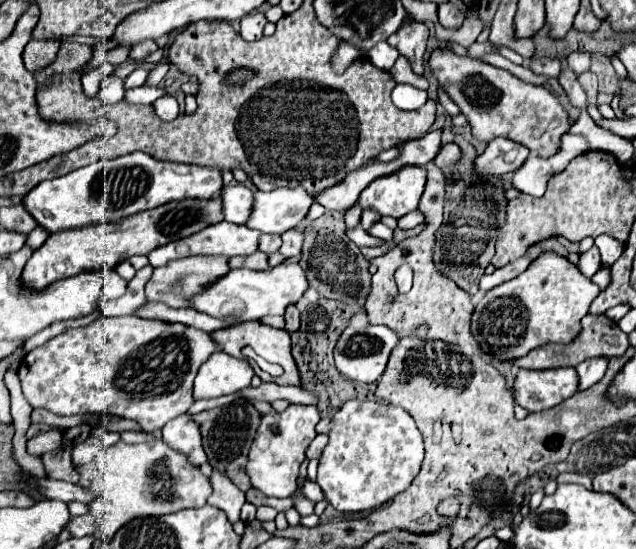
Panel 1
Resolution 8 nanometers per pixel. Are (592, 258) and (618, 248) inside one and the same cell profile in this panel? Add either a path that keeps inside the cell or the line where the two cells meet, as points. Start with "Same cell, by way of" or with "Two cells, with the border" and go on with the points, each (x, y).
Two cells, with the border (595, 244), (596, 247), (598, 247), (598, 249), (600, 250), (603, 266)

